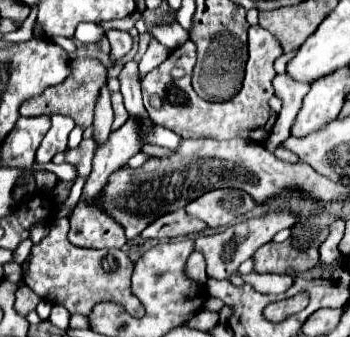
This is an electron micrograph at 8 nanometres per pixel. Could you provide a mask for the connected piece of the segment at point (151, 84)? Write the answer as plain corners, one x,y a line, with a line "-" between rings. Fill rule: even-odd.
259,25
249,27
247,47
249,57
245,66
243,87
233,99
229,99
225,103
209,103
193,91
191,69
195,65
195,45
191,41
187,41
185,45
177,47
157,69
149,71
141,81
145,109
147,109
149,117
153,119
153,123
167,127
183,137
197,137
197,139
201,139
201,137
211,137
211,139
243,137
249,141
263,143
269,137
273,123
277,119
277,115
273,113
273,109
269,107
267,101
273,97
273,87
271,87
271,79
275,77
273,61
283,53
283,49
277,43
277,39
-
175,67
181,67
185,71
185,77
173,79
171,71
-
153,93
161,97
161,101
163,101
161,109
153,109
149,105
149,97

